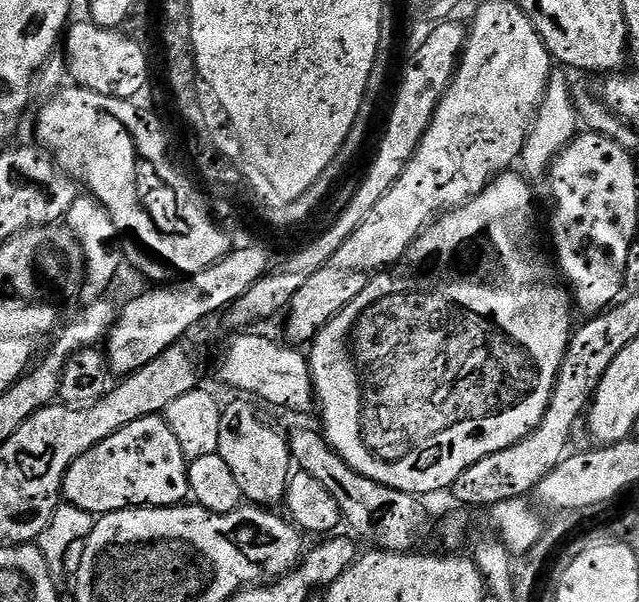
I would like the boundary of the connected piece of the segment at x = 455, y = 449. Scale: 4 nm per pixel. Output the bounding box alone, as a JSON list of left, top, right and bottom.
[309,169,573,497]

